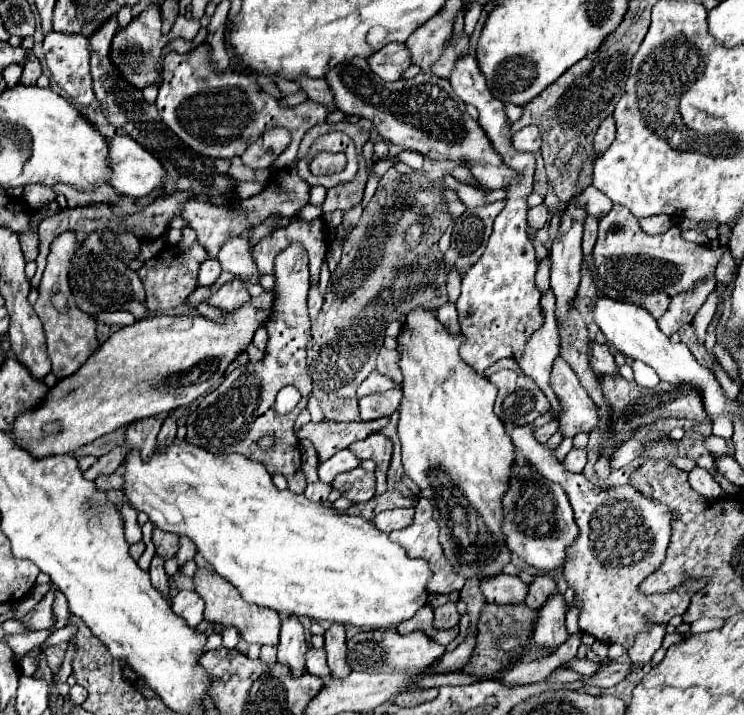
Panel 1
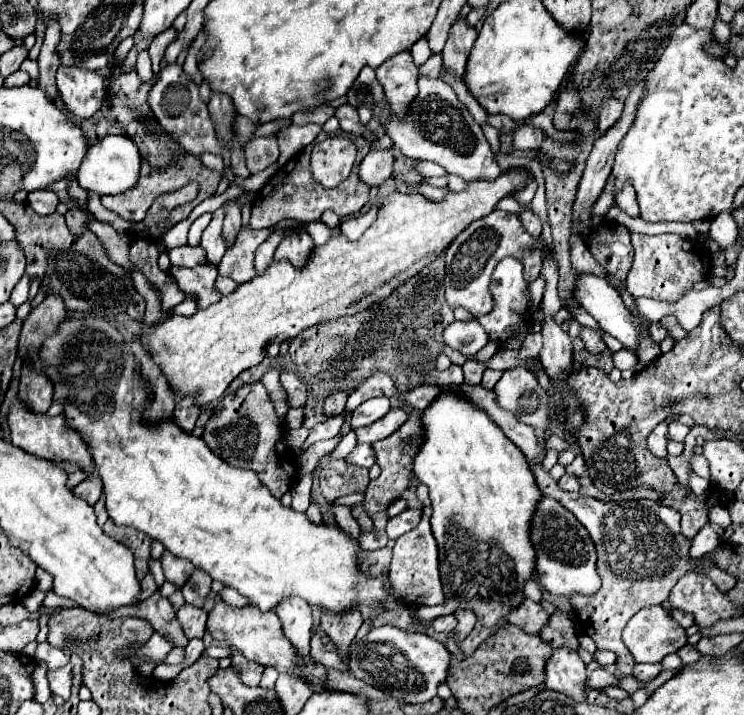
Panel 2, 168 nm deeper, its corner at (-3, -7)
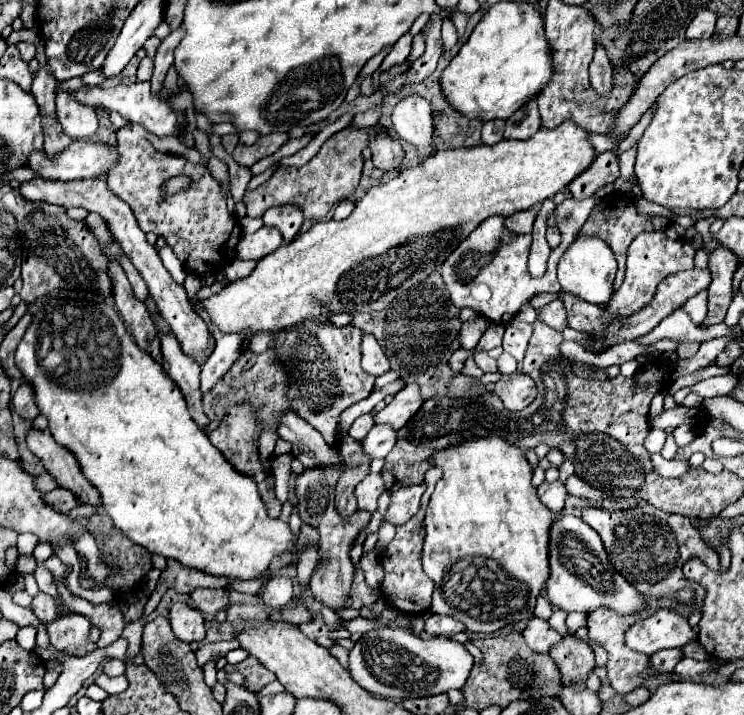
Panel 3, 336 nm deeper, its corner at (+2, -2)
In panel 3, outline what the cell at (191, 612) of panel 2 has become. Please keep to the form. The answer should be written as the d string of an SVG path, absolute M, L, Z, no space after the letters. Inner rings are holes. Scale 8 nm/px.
M176 602L170 608L170 624L172 630L176 634L176 638L180 638L182 642L200 642L206 634L206 626L204 626L204 618L196 608L190 608L184 602Z

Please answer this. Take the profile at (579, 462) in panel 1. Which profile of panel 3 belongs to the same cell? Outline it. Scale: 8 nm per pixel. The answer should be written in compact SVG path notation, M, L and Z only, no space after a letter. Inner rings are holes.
M560 480L554 482L542 482L538 486L538 496L540 500L552 510L552 512L560 512L564 508L564 500L566 500L566 488Z

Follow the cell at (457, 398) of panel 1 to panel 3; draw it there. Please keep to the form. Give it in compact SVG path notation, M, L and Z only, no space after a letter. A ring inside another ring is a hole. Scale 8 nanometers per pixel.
M494 434L462 440L462 444L458 442L438 450L428 458L428 464L442 470L424 520L426 540L422 564L434 582L430 610L454 616L466 630L476 634L492 634L510 622L528 620L534 614L536 596L550 576L546 532L550 530L550 518L554 518L554 514L540 502L536 488L530 484L532 466L524 452Z

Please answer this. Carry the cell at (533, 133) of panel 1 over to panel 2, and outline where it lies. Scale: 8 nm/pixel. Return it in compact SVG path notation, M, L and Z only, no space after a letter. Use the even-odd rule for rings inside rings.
M519 123L519 127L515 129L513 147L521 149L521 151L539 149L543 139L545 139L545 133L539 127L533 127L533 125L527 125L527 123Z

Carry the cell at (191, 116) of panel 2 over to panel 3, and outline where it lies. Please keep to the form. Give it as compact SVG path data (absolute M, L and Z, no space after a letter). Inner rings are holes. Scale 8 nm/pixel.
M136 82L130 86L116 86L116 88L102 88L102 86L92 86L88 90L78 90L74 92L74 98L82 104L88 104L92 108L106 108L106 110L114 110L118 114L122 114L126 120L142 124L148 132L156 134L156 136L178 136L180 134L180 126L178 126L178 116L176 110L172 108L170 100L162 100L160 92L152 94L150 90L150 82Z

